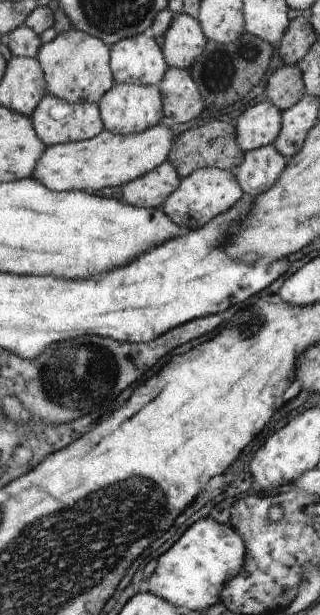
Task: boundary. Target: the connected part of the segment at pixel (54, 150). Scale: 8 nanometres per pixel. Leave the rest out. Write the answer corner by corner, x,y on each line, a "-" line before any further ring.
163,122
141,133
119,135
103,128
93,139
46,146
39,157
33,178
51,191
82,191
93,193
105,187
124,186
145,173
159,167
173,147
170,123

